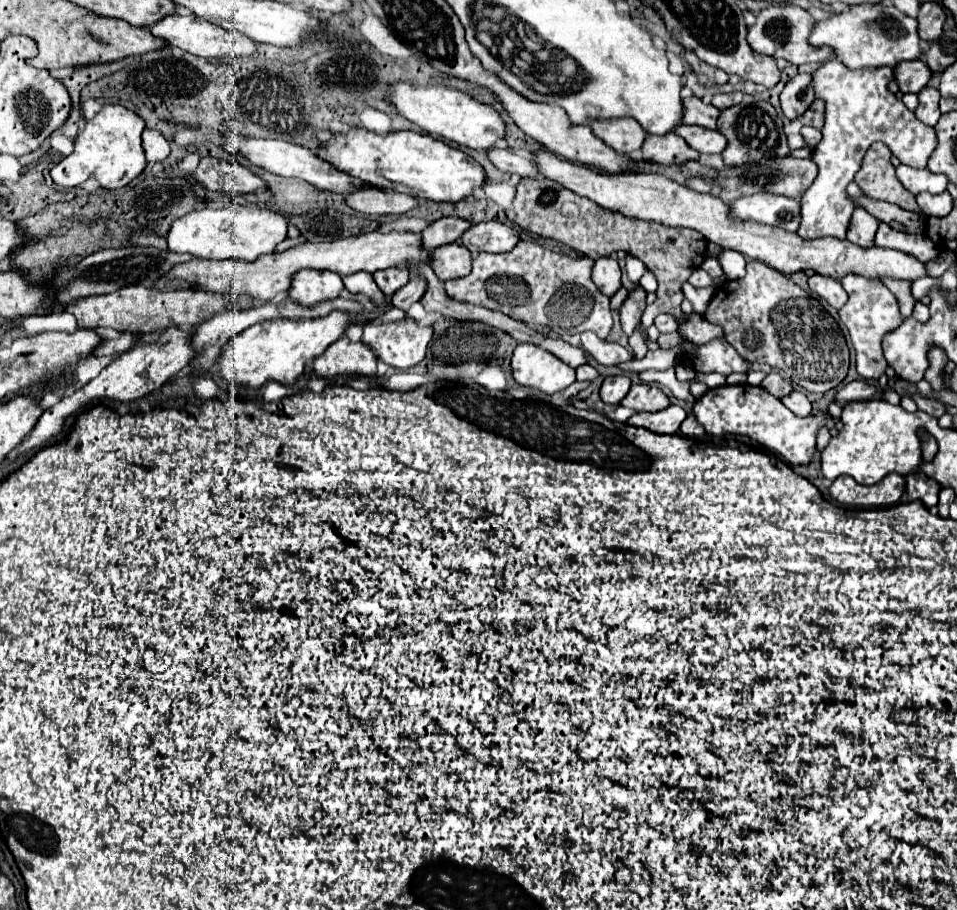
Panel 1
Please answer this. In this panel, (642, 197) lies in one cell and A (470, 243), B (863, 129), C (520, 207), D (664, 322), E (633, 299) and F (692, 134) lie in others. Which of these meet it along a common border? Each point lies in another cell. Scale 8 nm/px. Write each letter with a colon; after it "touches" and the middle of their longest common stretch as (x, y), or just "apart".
A: apart
B: touches (819, 237)
C: touches (621, 213)
D: apart
E: apart
F: apart

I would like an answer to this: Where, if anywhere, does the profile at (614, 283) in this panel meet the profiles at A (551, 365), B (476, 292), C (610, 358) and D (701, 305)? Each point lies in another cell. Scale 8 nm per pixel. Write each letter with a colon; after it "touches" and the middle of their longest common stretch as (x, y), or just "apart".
A: apart
B: touches (594, 284)
C: apart
D: apart

